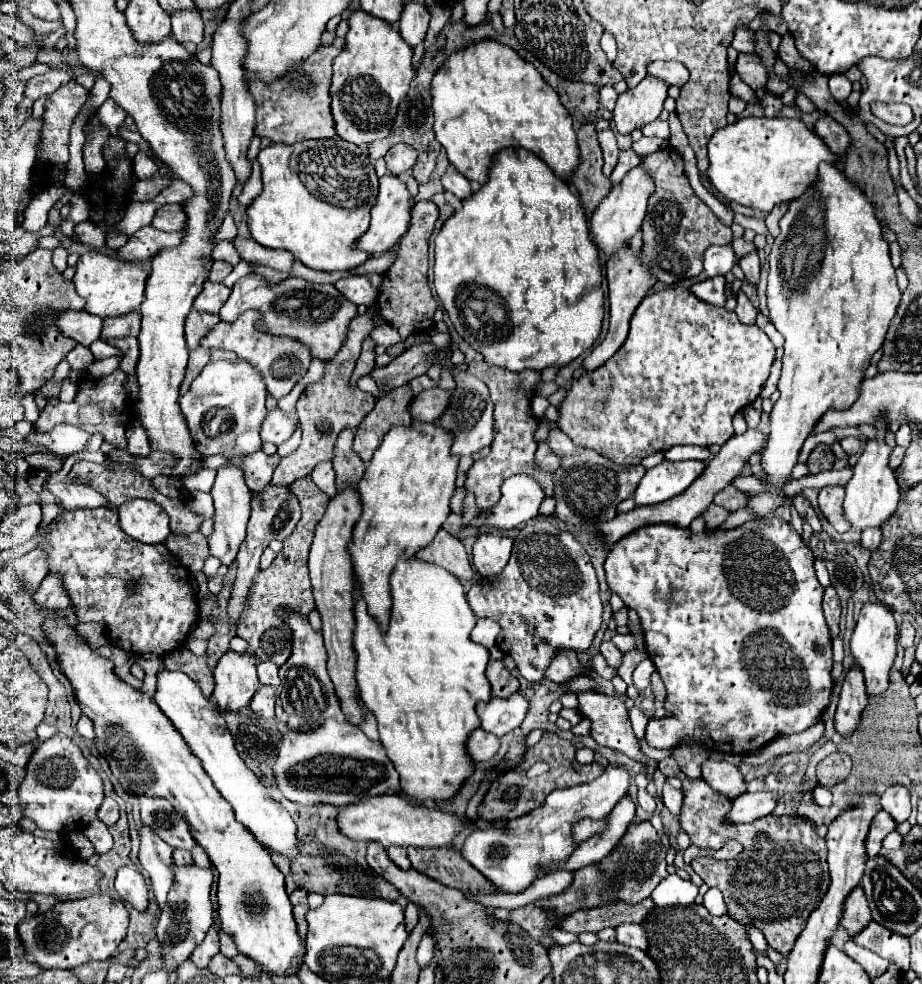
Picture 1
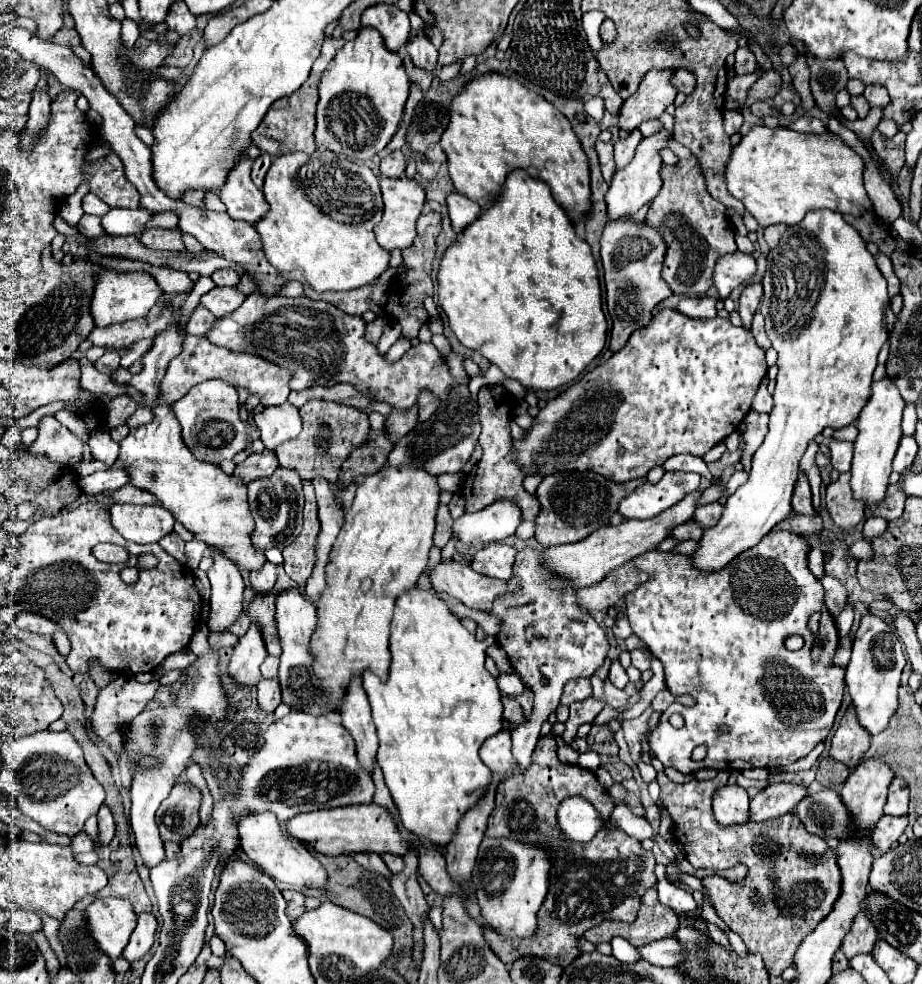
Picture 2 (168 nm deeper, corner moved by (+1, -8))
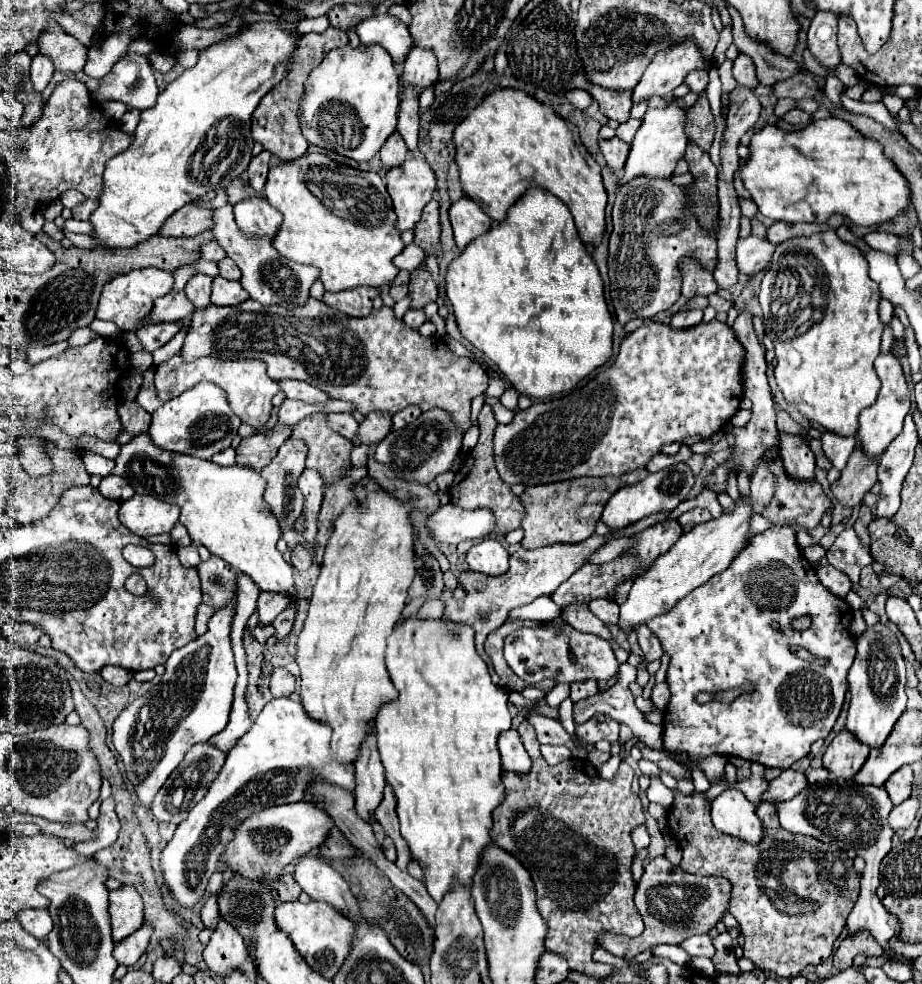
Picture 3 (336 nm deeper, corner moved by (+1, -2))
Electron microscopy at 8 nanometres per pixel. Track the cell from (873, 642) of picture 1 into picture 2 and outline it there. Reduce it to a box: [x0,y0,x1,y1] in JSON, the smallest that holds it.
[845,615,905,733]

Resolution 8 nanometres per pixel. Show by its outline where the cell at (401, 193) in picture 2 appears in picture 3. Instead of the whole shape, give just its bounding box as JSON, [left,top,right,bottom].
[385,157,437,231]

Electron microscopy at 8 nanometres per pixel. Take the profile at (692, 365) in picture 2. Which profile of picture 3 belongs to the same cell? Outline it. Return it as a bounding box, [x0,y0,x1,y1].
[493,319,745,485]

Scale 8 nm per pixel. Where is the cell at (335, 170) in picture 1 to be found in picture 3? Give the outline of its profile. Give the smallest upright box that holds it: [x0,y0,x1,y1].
[265,153,405,293]

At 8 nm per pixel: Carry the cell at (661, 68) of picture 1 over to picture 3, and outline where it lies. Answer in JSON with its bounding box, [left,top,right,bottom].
[685,71,709,93]

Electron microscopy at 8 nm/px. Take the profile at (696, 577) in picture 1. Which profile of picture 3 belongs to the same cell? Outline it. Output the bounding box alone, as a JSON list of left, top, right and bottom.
[647,527,855,769]

